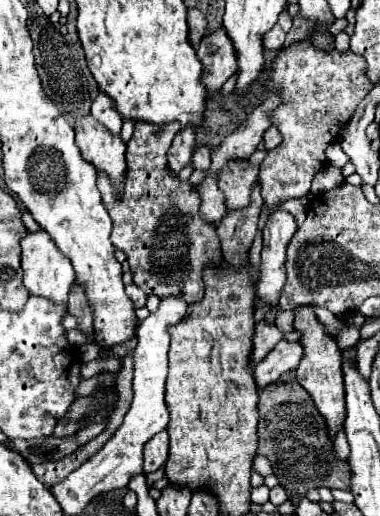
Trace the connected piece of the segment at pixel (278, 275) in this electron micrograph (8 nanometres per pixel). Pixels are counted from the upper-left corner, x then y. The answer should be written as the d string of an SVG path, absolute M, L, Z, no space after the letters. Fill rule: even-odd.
M283 210L273 212L263 228L257 298L269 308L263 318L269 324L275 324L275 318L281 312L279 296L285 286L285 248L293 238L295 230L297 230L295 218Z

